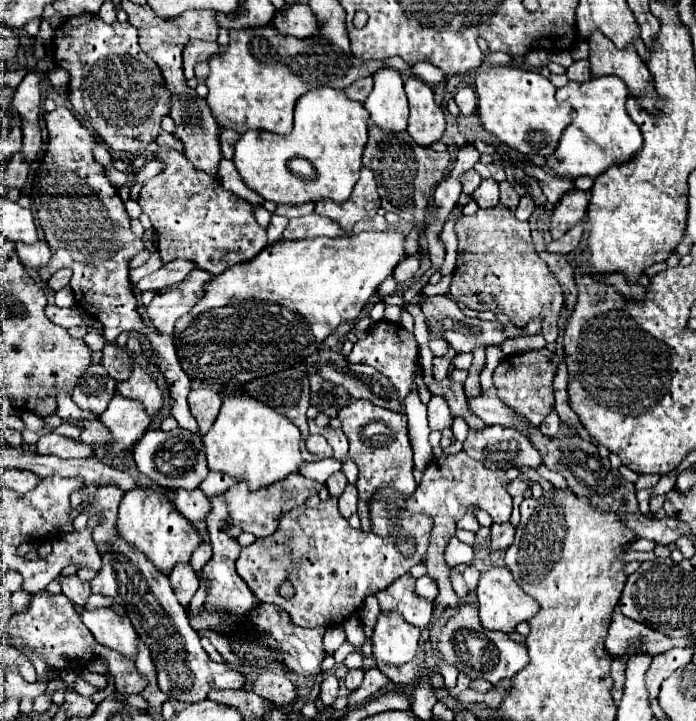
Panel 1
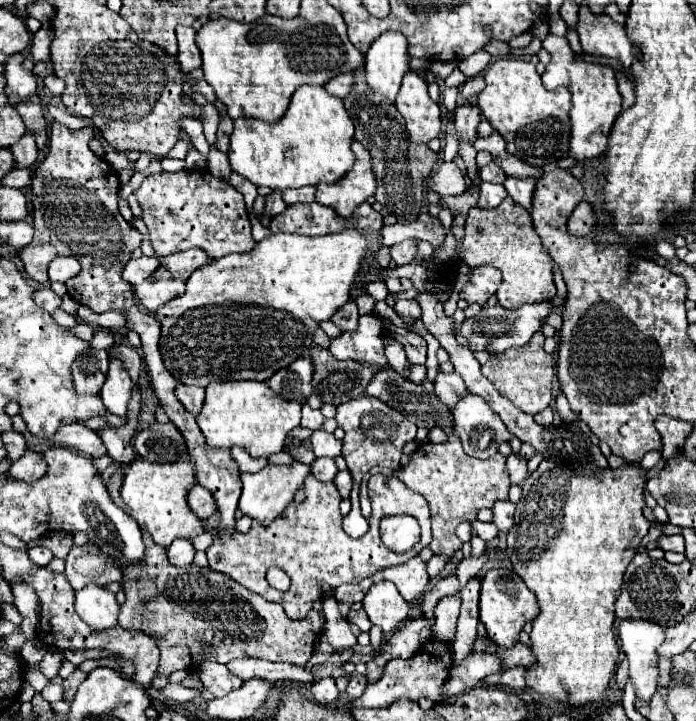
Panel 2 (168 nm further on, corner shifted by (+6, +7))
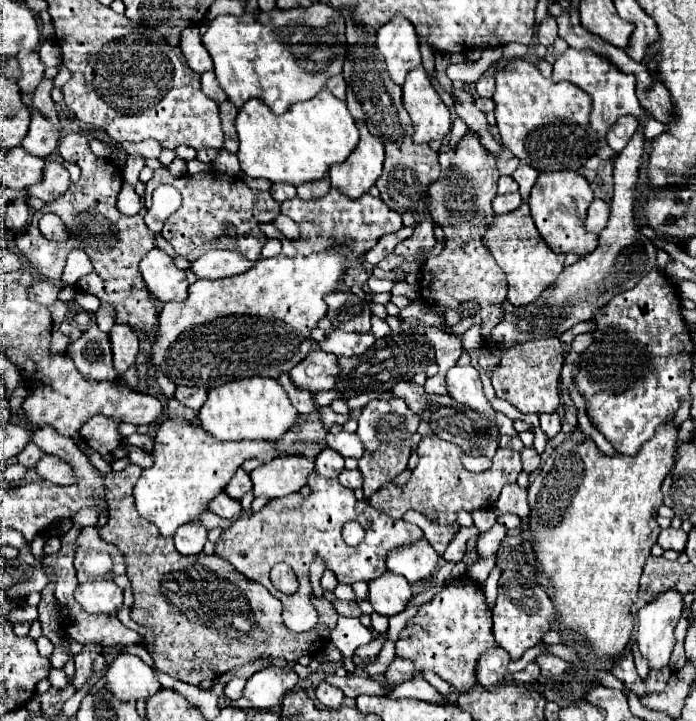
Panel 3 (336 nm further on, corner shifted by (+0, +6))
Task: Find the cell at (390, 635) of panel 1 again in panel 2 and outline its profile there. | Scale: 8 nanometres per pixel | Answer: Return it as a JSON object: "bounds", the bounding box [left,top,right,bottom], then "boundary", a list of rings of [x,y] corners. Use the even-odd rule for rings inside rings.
{"bounds":[362,581,410,635],"boundary":[[[382,581],[368,589],[362,601],[370,621],[380,625],[384,635],[396,631],[410,615],[410,605],[400,597],[398,589],[390,581]]]}

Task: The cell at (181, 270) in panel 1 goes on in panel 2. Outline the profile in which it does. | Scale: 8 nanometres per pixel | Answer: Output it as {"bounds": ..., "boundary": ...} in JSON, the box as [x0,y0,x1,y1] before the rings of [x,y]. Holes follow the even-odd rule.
{"bounds":[160,249,212,281],"boundary":[[[188,249],[188,251],[180,251],[180,253],[172,253],[168,257],[162,257],[160,263],[164,267],[168,267],[168,271],[176,279],[184,279],[186,281],[196,269],[212,263],[212,259],[202,249]]]}

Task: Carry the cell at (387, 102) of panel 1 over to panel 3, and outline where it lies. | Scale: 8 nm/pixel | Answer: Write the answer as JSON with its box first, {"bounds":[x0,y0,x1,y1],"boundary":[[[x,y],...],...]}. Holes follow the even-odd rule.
{"bounds":[376,18,420,86],"boundary":[[[392,18],[376,34],[376,48],[384,56],[386,70],[398,86],[404,84],[406,74],[420,66],[420,48],[414,26],[406,18]]]}

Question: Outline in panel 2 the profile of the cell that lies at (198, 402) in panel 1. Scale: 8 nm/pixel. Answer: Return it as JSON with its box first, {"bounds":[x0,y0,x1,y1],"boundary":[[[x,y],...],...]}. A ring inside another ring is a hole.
{"bounds":[174,383,204,415],"boundary":[[[178,383],[174,389],[176,399],[186,407],[186,411],[190,411],[192,415],[198,415],[202,405],[204,405],[204,389],[202,387],[188,387]]]}

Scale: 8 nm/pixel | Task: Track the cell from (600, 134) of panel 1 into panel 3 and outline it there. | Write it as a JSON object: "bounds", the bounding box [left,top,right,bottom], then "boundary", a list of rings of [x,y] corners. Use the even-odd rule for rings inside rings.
{"bounds":[552,48,666,142],"boundary":[[[568,48],[562,56],[556,58],[554,62],[554,74],[552,74],[554,82],[572,82],[574,86],[582,88],[590,98],[592,98],[592,112],[590,112],[590,126],[596,132],[600,142],[606,142],[606,132],[612,128],[612,124],[624,116],[624,114],[634,114],[640,119],[643,125],[643,134],[646,139],[653,140],[656,134],[665,132],[666,125],[662,124],[652,116],[647,116],[644,108],[636,98],[634,92],[634,76],[622,74],[616,66],[612,66],[612,62],[606,62],[606,58],[598,58],[598,54],[590,54],[590,50],[574,50]]]}

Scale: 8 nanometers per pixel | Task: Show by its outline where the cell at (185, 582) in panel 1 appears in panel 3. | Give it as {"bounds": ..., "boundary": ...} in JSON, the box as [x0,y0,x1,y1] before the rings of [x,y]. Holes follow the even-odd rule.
{"bounds":[174,522,208,556],"boundary":[[[194,522],[194,526],[182,526],[174,534],[176,550],[184,556],[196,556],[202,552],[204,544],[208,540],[208,532],[200,522]]]}

